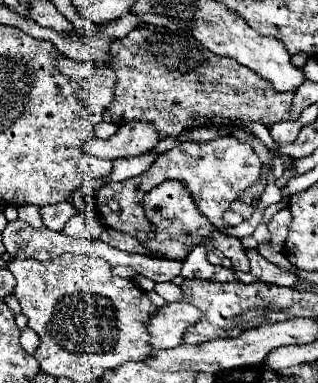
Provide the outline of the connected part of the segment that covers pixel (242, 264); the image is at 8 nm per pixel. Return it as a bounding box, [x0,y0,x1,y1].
[143,180,249,272]

